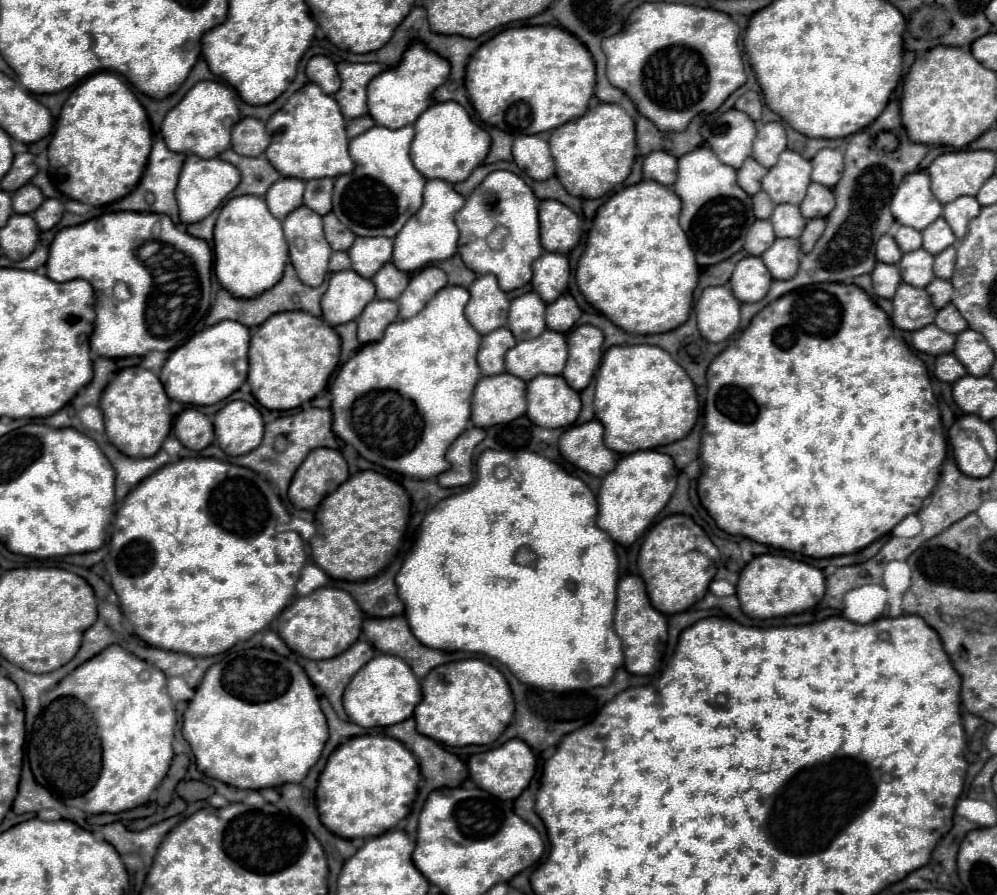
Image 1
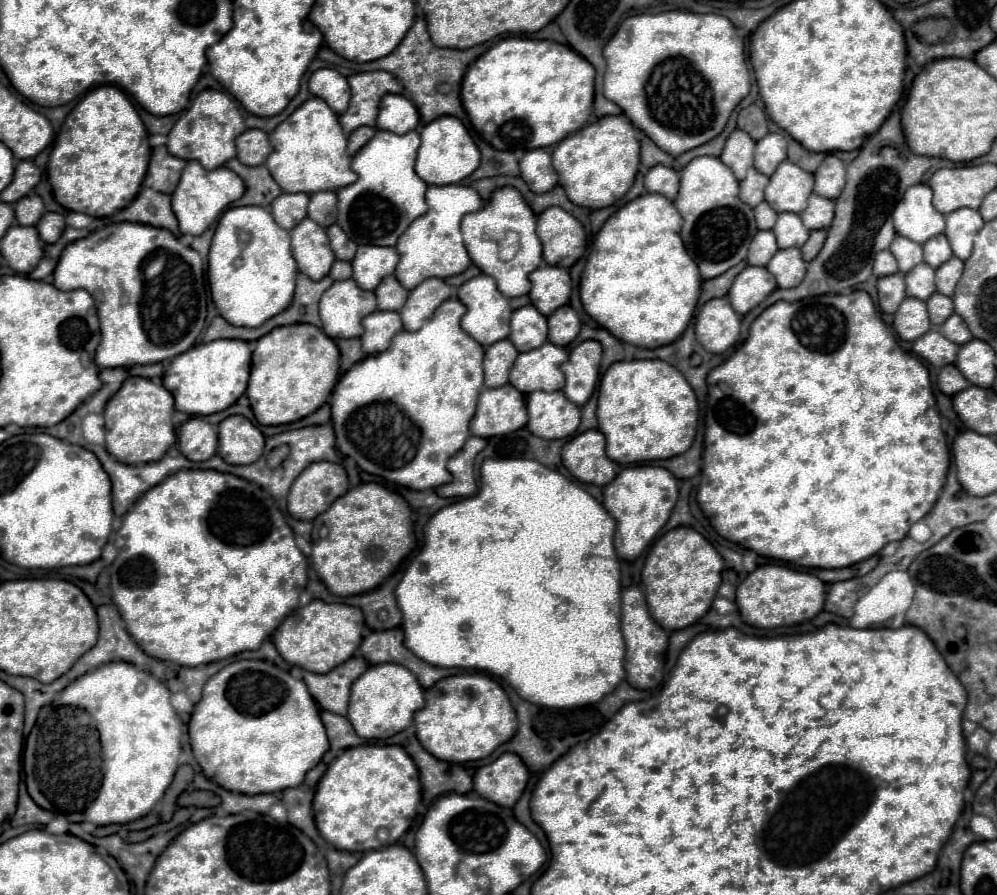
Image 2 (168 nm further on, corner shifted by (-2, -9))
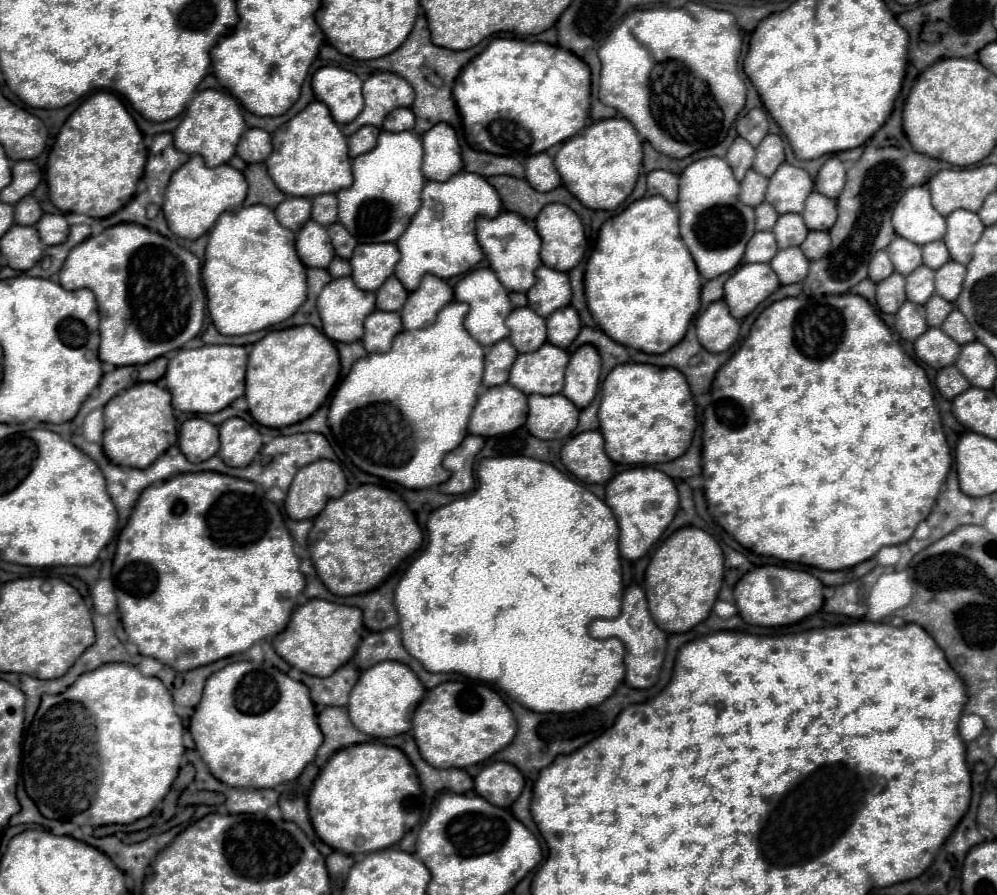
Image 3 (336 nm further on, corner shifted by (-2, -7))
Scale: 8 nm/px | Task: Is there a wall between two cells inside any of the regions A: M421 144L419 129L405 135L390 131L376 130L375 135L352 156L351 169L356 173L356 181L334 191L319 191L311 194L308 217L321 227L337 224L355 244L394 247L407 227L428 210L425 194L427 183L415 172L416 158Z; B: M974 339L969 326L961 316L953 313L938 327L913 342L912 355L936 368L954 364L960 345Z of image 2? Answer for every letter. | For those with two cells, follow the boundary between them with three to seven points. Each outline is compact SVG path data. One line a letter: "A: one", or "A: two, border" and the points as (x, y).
A: two, border (336, 190), (336, 207), (336, 223)
B: two, border (936, 329), (948, 338), (959, 346)

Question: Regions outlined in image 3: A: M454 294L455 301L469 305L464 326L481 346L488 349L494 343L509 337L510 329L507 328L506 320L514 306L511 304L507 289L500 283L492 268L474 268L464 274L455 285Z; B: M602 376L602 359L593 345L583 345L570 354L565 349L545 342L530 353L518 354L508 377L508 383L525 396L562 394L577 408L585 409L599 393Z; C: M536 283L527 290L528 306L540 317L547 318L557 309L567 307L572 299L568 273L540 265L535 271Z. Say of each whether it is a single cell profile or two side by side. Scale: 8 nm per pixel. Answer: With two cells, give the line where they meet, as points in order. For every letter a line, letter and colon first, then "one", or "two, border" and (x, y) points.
A: one
B: two, border (570, 354), (563, 373), (562, 393)
C: one

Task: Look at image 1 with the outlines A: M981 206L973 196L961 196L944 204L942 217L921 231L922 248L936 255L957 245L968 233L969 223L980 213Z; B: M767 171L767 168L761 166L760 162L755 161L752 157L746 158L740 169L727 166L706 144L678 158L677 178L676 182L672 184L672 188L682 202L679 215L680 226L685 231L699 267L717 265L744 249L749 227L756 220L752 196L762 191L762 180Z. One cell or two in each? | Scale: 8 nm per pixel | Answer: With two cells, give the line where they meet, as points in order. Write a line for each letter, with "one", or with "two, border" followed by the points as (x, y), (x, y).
A: two, border (941, 217), (948, 223), (950, 230), (958, 241)
B: two, border (736, 169), (736, 183), (751, 197)

